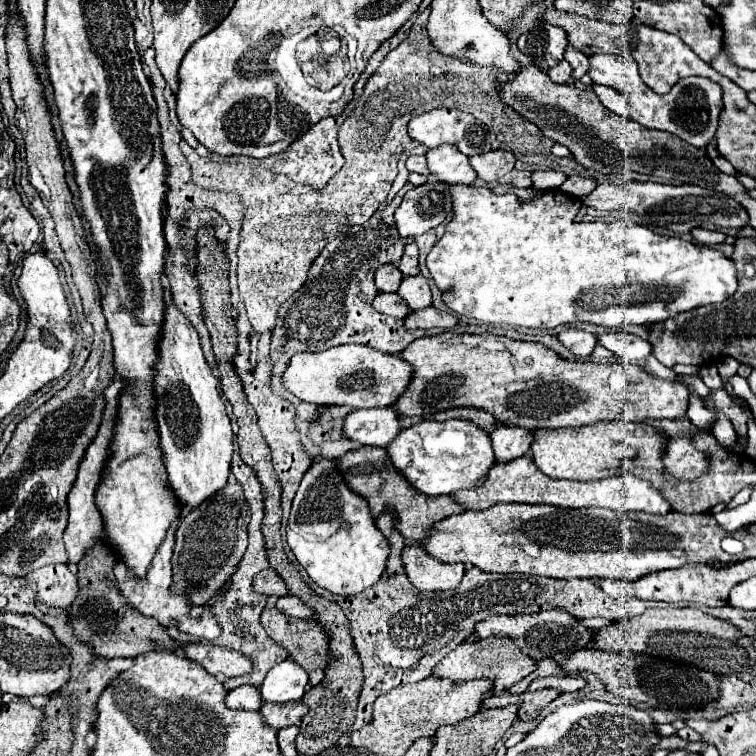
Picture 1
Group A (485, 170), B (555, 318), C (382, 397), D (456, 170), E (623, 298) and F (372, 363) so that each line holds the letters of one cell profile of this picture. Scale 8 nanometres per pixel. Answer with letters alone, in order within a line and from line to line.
A
B E
C F
D

